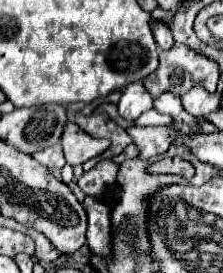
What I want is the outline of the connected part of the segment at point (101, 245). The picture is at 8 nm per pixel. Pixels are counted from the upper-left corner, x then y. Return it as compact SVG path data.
M86 197L88 213L88 247L92 253L110 257L110 209L96 197Z

